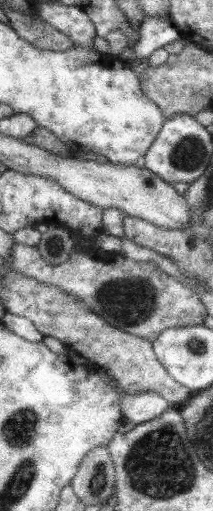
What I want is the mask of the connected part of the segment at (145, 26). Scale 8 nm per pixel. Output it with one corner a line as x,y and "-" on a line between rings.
159,17
144,18
139,26
139,38
132,49
122,51
121,59
148,58
158,49
182,37
178,28
170,21

